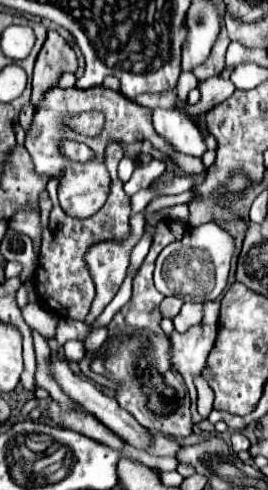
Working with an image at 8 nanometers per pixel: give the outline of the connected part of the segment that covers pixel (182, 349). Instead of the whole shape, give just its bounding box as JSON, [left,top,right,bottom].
[168,302,220,424]

